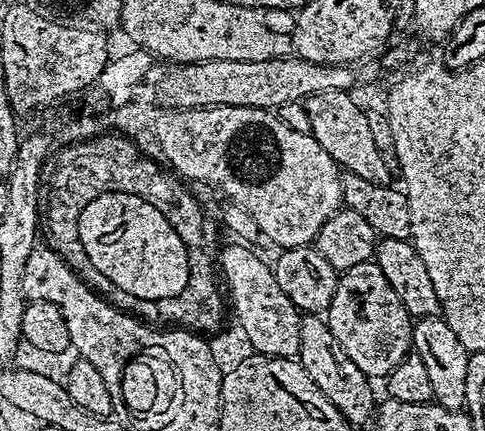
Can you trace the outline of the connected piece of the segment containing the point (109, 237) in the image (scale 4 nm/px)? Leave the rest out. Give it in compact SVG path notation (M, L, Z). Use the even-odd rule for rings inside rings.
M109 193L89 201L81 209L79 218L79 249L84 260L91 262L91 267L99 275L104 275L113 286L135 299L144 299L152 305L166 299L177 297L185 289L189 280L189 257L181 237L169 225L169 221L153 205L149 205L137 196L129 193Z

